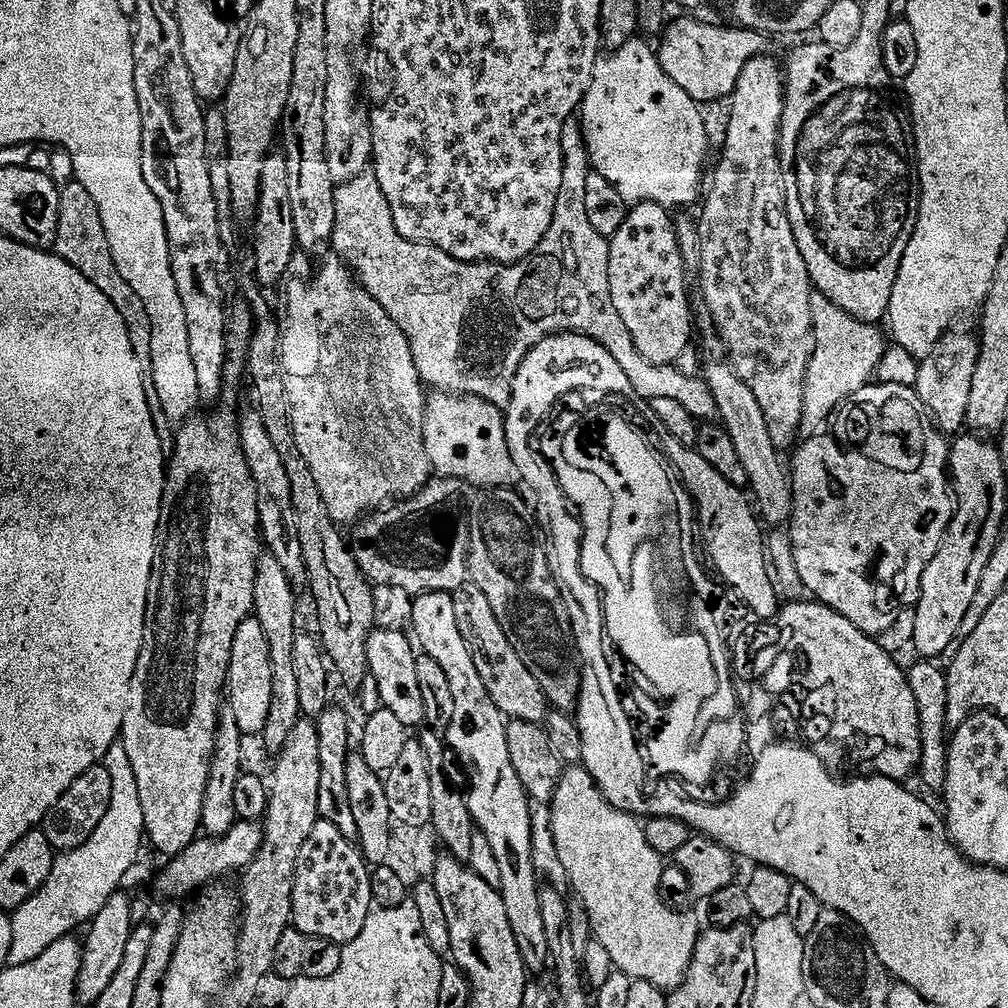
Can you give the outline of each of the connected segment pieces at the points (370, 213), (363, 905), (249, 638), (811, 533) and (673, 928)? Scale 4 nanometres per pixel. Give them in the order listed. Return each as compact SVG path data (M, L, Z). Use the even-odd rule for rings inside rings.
M575 115L568 118L562 126L562 150L562 190L558 194L552 225L539 249L519 264L468 264L465 260L450 258L450 254L430 244L415 244L402 238L394 226L386 194L382 194L376 173L372 170L360 173L336 188L331 247L336 247L333 248L335 255L351 268L352 275L375 298L378 306L386 310L398 330L402 330L410 346L416 372L429 389L500 402L504 396L500 388L506 387L508 383L509 387L513 383L529 350L547 336L575 334L589 336L601 344L626 374L631 391L635 394L637 392L644 402L651 402L654 398L670 398L673 402L679 402L697 422L715 421L718 416L716 403L703 379L696 377L695 380L694 377L679 372L679 367L670 364L646 362L638 354L626 330L626 322L622 322L618 310L614 310L608 281L609 241L598 234L590 226L590 218L586 218L586 178L590 171L590 161L588 148L584 145L584 130Z
M320 818L302 843L297 856L296 877L293 882L291 927L304 937L326 939L341 946L358 936L366 922L368 913L373 911L372 877L369 865L360 855L359 847L338 830L331 821Z
M246 618L241 622L232 636L232 647L228 649L226 704L227 700L232 707L231 723L237 733L245 737L259 737L268 721L272 701L272 651L261 623L254 618Z
M869 382L859 388L853 396L849 396L835 409L836 417L828 428L825 436L816 436L808 440L796 452L796 461L790 464L790 483L792 485L792 528L787 529L788 537L792 540L792 553L794 554L794 566L798 572L798 578L803 591L813 592L815 599L828 608L832 608L842 618L846 618L858 630L862 630L873 638L887 633L889 621L876 620L876 608L880 612L899 613L909 606L915 605L916 597L920 595L920 583L924 568L929 558L936 553L940 540L948 528L950 513L954 508L954 500L950 495L950 480L946 475L946 461L950 451L945 437L935 427L926 423L917 401L906 393L903 384L886 384L883 382Z
M583 766L565 767L550 801L552 821L550 827L558 858L564 867L566 880L572 883L578 899L584 903L588 924L592 927L595 943L606 946L612 967L617 973L625 972L632 980L650 982L661 990L675 990L688 972L698 939L692 929L676 912L671 912L660 897L660 879L664 876L665 857L660 856L646 842L644 824L633 813L614 807L600 793L596 779Z

